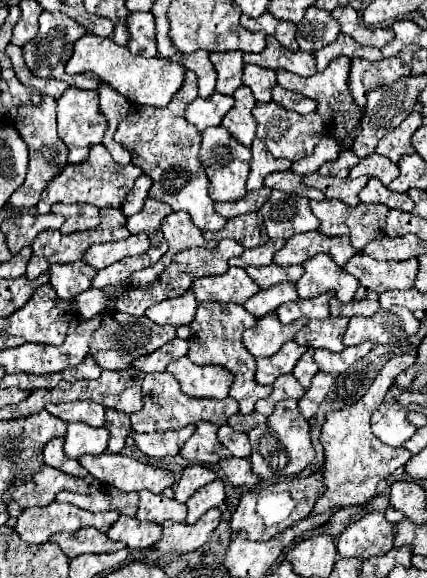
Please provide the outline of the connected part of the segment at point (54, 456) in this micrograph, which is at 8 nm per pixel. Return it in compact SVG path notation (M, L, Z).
M55 438L51 442L45 444L43 448L43 460L47 466L51 468L57 468L65 474L71 474L71 476L77 476L77 478L83 478L87 476L87 470L73 458L69 458L65 452L63 452L63 438Z

